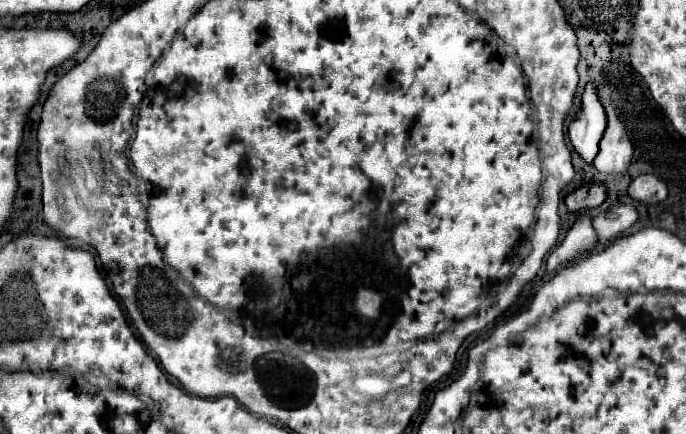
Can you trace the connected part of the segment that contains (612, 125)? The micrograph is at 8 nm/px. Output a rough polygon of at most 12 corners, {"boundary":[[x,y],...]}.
{"boundary":[[602,94],[608,124],[594,158],[596,170],[624,174],[632,160],[618,108]]}

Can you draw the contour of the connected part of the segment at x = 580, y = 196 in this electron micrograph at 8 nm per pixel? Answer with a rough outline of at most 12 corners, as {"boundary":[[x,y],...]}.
{"boundary":[[592,182],[568,192],[570,212],[590,210],[606,198],[606,186]]}

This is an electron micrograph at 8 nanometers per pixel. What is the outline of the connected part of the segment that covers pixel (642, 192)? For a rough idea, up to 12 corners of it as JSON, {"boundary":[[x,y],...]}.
{"boundary":[[654,174],[632,180],[628,194],[638,202],[658,204],[668,188]]}

